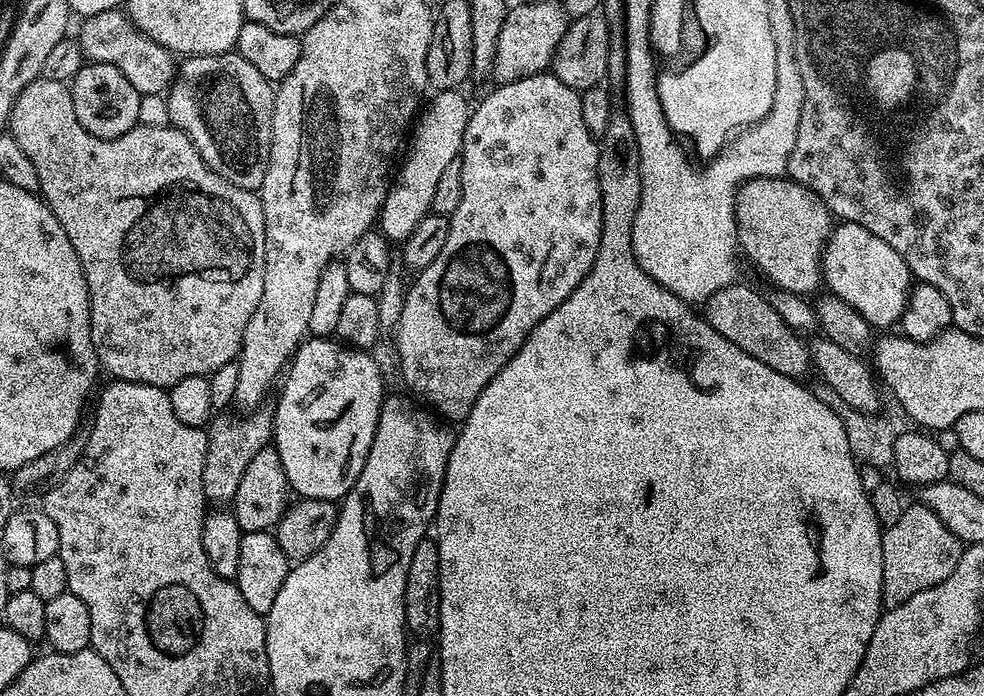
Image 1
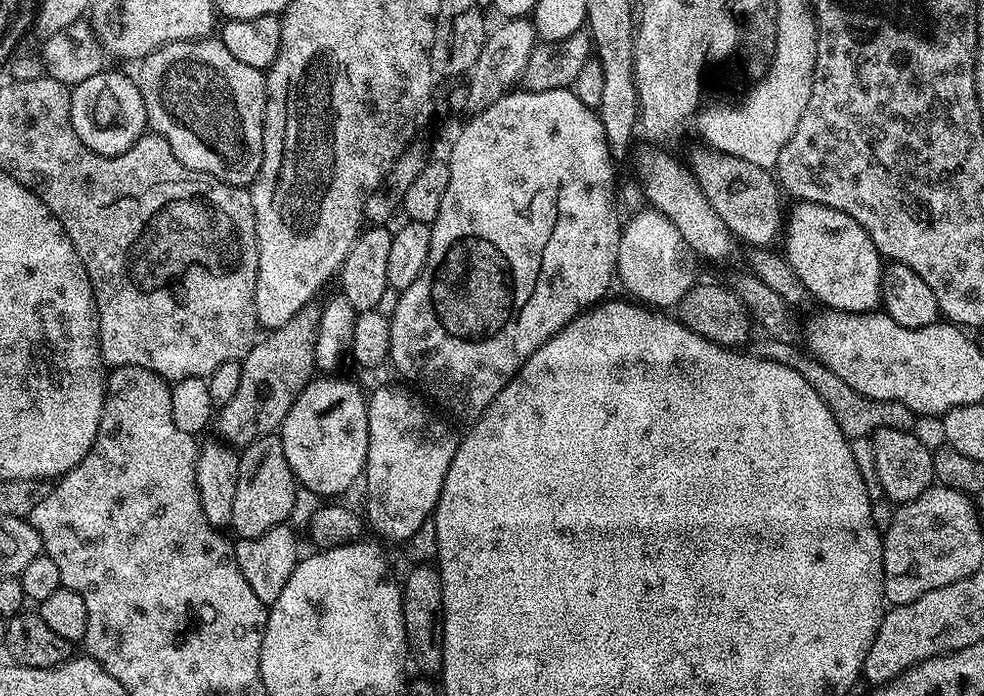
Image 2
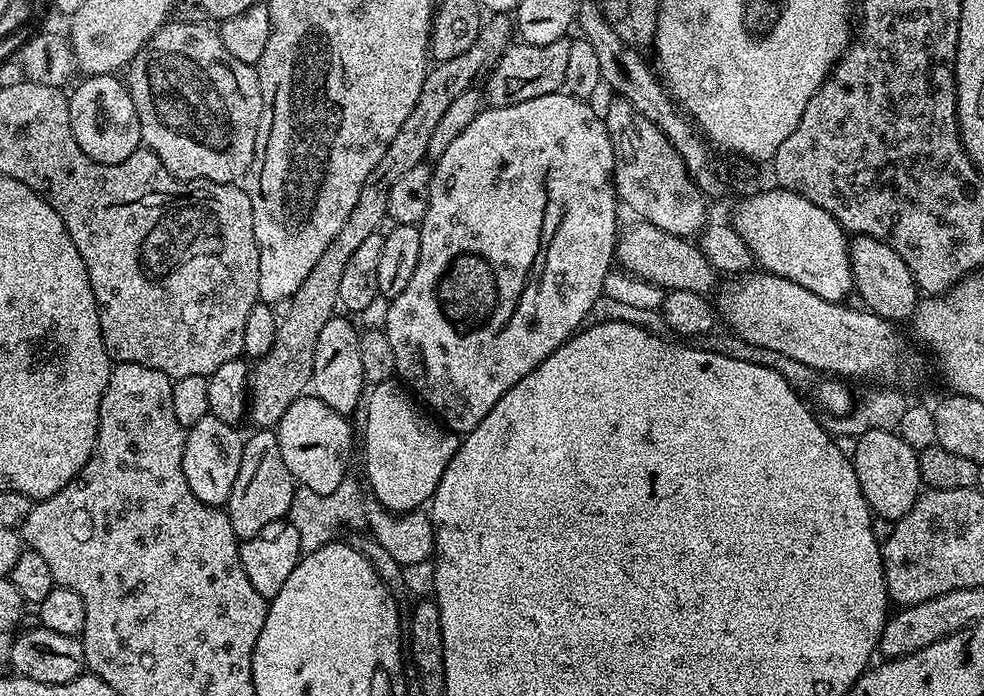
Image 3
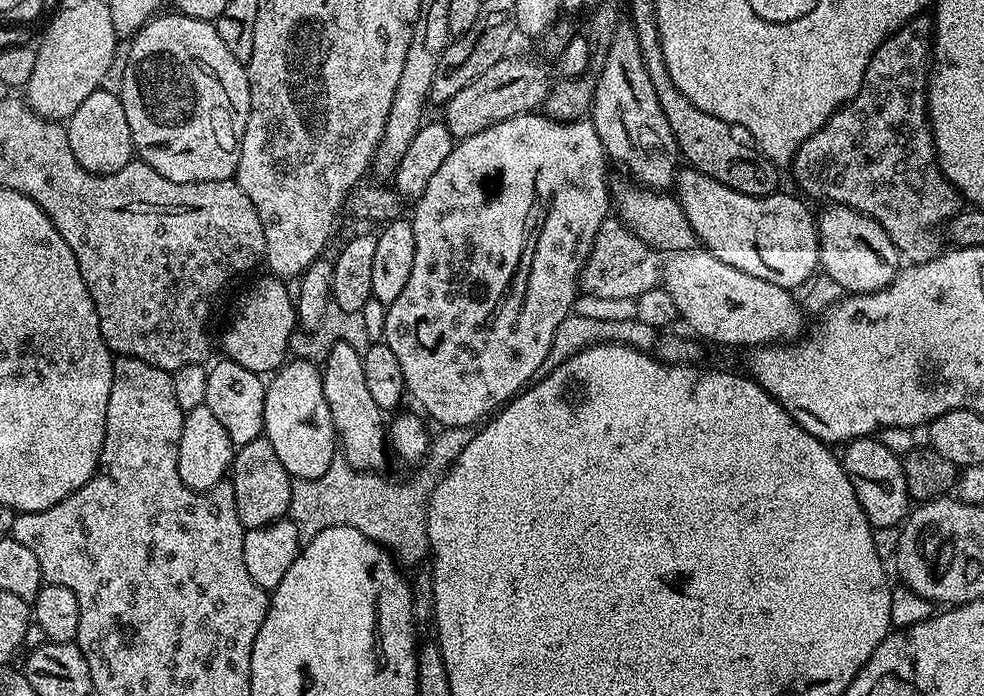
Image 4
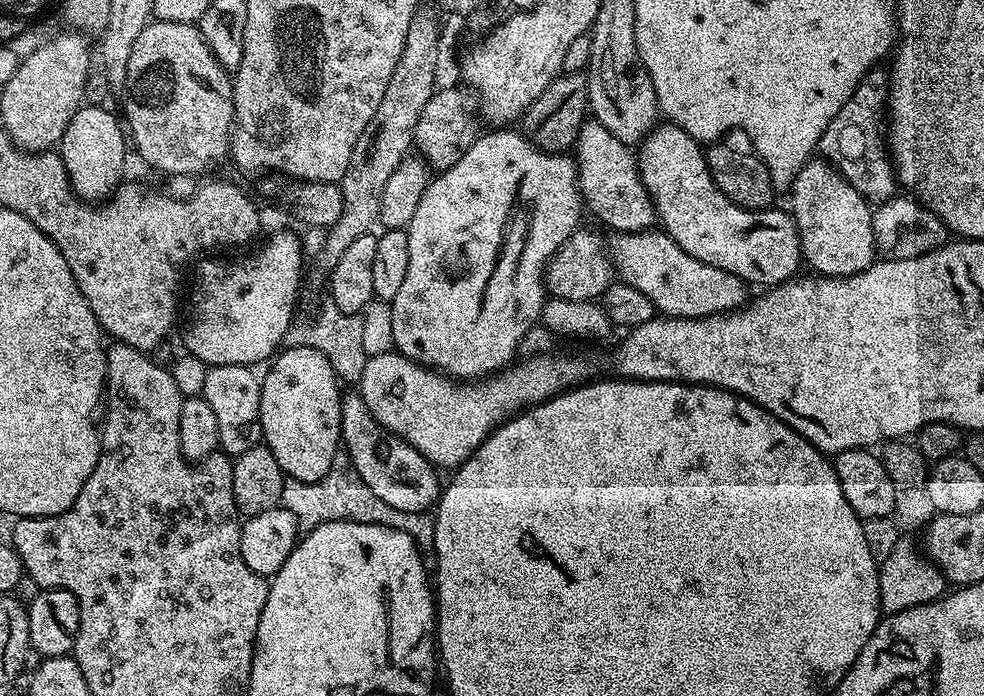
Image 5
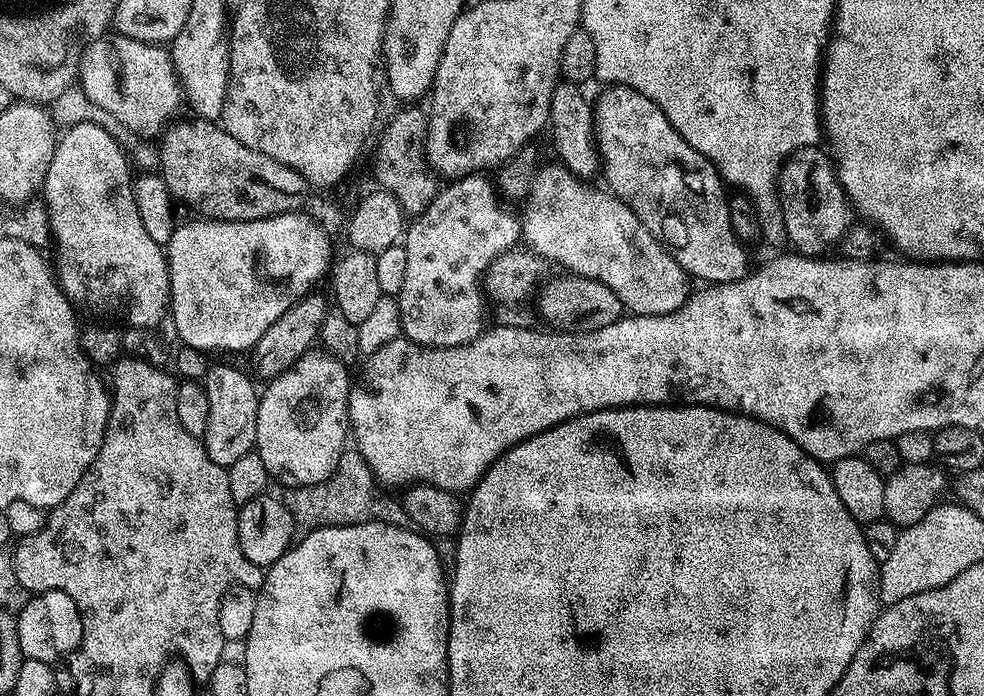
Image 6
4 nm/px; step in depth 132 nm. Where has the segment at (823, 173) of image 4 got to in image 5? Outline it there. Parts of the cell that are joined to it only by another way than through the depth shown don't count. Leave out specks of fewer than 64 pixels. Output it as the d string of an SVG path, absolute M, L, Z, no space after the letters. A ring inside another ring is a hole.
M873 70L861 80L854 94L838 110L820 139L819 155L864 195L869 202L891 200L898 192L898 177L886 143L886 105L890 76Z

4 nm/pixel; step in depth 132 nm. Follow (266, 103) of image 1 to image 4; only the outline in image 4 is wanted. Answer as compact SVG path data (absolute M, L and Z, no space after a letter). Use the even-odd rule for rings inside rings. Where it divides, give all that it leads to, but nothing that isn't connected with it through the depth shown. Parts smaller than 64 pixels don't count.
M171 14L172 16L157 15L148 21L135 36L131 37L128 48L128 65L124 68L124 81L118 87L118 95L122 102L122 110L126 110L126 122L130 122L130 134L132 135L132 146L135 155L143 160L145 164L149 164L154 170L158 170L158 174L162 174L162 178L170 178L170 182L178 182L179 184L197 184L198 182L214 182L215 180L230 180L236 175L236 167L238 166L238 158L240 157L240 143L242 142L242 134L246 130L246 118L250 114L250 82L248 81L248 70L245 65L238 62L238 58L234 58L234 54L230 54L230 50L226 50L226 42L222 42L222 38L218 38L218 30L215 23L211 20L195 20L193 16L182 16L179 14Z

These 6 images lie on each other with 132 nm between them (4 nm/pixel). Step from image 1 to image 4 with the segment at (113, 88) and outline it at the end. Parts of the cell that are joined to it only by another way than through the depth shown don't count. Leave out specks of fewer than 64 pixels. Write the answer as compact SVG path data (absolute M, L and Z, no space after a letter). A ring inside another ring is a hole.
M98 90L74 110L74 114L66 121L70 150L74 150L74 158L78 158L78 166L96 176L114 174L122 170L134 159L130 122L126 122L126 110L122 110L122 102L115 91Z

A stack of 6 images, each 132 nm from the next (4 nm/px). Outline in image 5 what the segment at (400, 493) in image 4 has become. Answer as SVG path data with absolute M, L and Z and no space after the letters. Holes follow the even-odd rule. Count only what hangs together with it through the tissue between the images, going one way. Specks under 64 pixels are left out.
M333 467L332 471L327 472L321 480L309 484L303 484L301 480L285 479L280 504L286 510L290 510L290 514L294 514L297 525L301 529L311 530L331 520L342 520L354 524L377 524L402 530L415 540L425 565L435 565L436 551L432 548L433 517L423 512L403 512L394 510L394 506L386 506L386 502L382 502L382 498L378 498L378 494L374 494L374 490L370 490L370 486L366 486L366 482L362 482L362 478L352 471L351 467L340 467Z

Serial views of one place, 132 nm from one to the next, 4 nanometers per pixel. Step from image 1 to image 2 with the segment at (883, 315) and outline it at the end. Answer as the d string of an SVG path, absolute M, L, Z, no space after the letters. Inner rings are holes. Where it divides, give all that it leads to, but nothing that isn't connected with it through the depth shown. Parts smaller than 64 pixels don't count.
M821 204L795 205L797 208L787 213L786 235L783 237L786 259L790 267L802 278L802 286L806 286L809 297L813 301L821 300L823 307L838 312L874 312L881 307L882 297L880 283L884 277L885 265L880 252L874 246L870 234L850 214L842 214L842 210L834 210Z

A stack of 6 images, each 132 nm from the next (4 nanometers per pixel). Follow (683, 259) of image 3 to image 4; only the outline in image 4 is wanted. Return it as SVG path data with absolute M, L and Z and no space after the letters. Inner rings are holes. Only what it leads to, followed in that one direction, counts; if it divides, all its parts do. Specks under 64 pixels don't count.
M609 218L598 226L590 254L584 259L578 288L594 298L630 298L636 300L662 280L662 256L642 238L638 238L619 218Z

